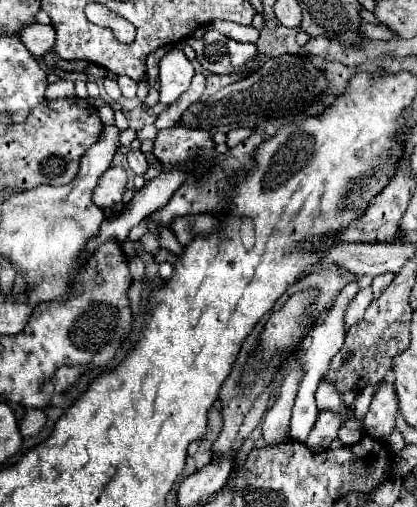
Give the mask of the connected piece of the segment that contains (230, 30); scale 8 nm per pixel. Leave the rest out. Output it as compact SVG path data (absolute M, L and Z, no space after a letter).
M214 21L202 29L216 29L220 31L222 35L234 39L234 41L242 41L242 43L256 43L256 29L254 27L244 27L244 25L238 25L238 23L230 23L230 21Z

